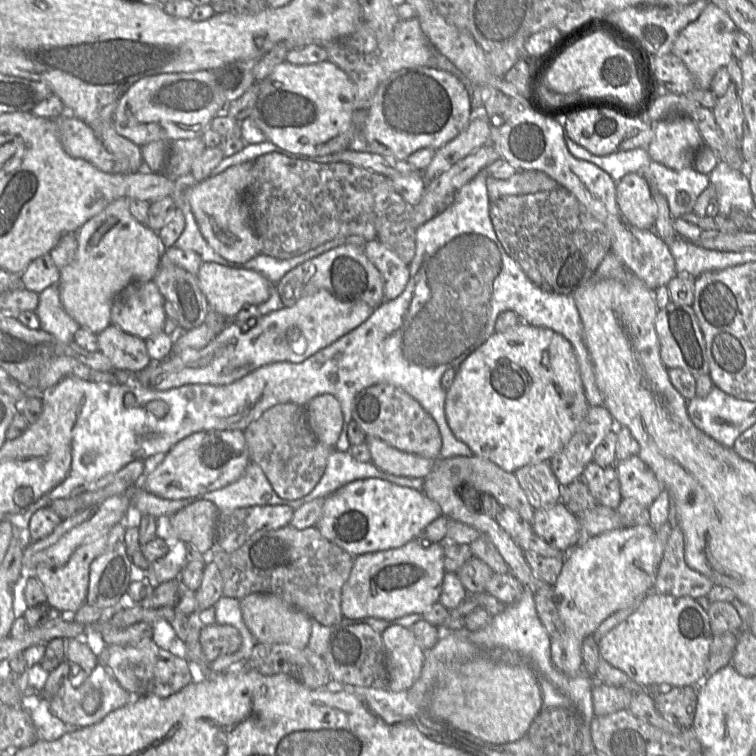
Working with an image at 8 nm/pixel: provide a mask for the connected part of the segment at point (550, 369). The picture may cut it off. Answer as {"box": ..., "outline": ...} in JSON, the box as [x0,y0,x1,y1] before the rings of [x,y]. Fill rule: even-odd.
{"box":[445,322,589,473],"outline":[[[520,322],[506,332],[495,332],[460,364],[446,392],[445,416],[455,438],[466,444],[473,455],[514,473],[526,465],[549,461],[560,452],[589,407],[575,352],[568,340],[549,328]]]}

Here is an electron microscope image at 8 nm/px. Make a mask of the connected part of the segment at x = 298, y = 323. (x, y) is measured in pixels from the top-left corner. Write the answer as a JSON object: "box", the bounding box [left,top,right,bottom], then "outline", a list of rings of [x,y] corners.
{"box":[134,290,374,391],"outline":[[[319,290],[301,298],[292,307],[284,307],[259,317],[248,331],[230,321],[206,347],[172,352],[166,359],[151,362],[145,369],[134,374],[142,385],[158,391],[187,384],[231,384],[267,364],[303,362],[356,329],[373,312],[374,308],[363,301],[342,302],[327,290]]]}

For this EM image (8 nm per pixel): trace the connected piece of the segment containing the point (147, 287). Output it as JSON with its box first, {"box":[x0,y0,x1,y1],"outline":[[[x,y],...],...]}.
{"box":[111,280,165,340],"outline":[[[153,280],[134,281],[115,297],[111,324],[147,340],[164,329],[165,301]]]}

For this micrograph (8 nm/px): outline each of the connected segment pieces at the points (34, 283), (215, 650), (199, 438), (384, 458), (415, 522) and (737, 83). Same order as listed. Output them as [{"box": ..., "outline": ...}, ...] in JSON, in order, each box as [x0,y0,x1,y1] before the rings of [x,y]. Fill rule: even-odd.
[{"box":[19,253,60,294],"outline":[[[47,253],[30,262],[19,274],[19,285],[39,294],[47,287],[57,285],[59,279],[60,270],[53,262],[50,253]]]},{"box":[199,623,242,663],"outline":[[[214,623],[201,628],[199,641],[206,659],[212,663],[219,656],[237,651],[241,646],[242,637],[232,625]]]},{"box":[140,431,250,499],"outline":[[[201,431],[176,443],[165,453],[164,459],[144,475],[140,484],[148,492],[165,499],[196,497],[236,481],[250,462],[244,431]]]},{"box":[366,437,437,478],"outline":[[[366,437],[371,461],[380,470],[395,476],[425,478],[437,461],[400,451],[376,437]]]},{"box":[316,478,442,556],"outline":[[[379,478],[352,481],[325,497],[322,514],[316,525],[329,541],[352,556],[398,548],[416,539],[432,521],[442,516],[439,505],[424,492],[399,486]]]},{"box":[712,57,743,148],"outline":[[[733,57],[726,69],[730,75],[729,86],[726,93],[718,97],[712,111],[728,143],[740,148],[743,138],[743,78],[740,62]]]}]

